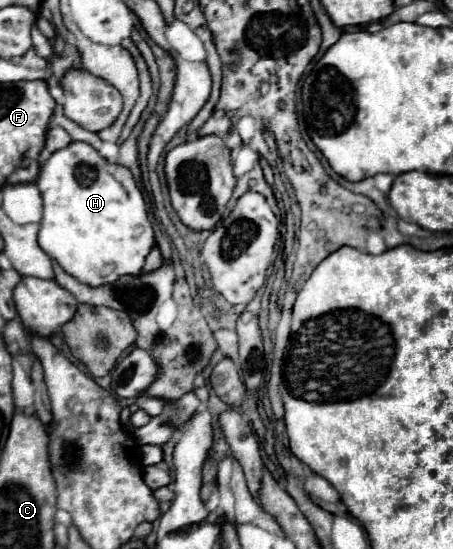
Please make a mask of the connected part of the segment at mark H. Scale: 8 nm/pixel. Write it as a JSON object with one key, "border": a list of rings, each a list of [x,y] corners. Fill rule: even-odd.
{"border":[[[72,141],[68,147],[54,151],[50,159],[44,161],[36,185],[44,199],[38,243],[52,259],[60,263],[60,267],[64,267],[64,271],[92,287],[114,283],[122,275],[142,273],[144,261],[154,247],[154,231],[148,221],[144,197],[136,187],[132,173],[124,165],[108,163],[92,145]]]}

